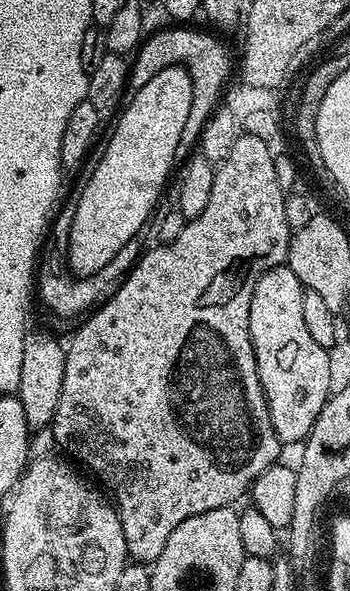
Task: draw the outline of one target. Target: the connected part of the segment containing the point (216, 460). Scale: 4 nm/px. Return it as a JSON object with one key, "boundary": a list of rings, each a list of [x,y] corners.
{"boundary":[[[241,133],[238,137],[238,141],[234,141],[234,146],[230,148],[230,153],[226,153],[224,160],[216,167],[214,189],[210,189],[210,201],[207,203],[206,209],[202,209],[202,213],[198,213],[196,219],[187,220],[182,229],[182,233],[178,233],[178,237],[174,237],[174,241],[153,246],[153,251],[146,252],[145,255],[133,265],[132,271],[130,267],[130,270],[125,274],[122,282],[113,290],[112,294],[107,296],[107,298],[83,320],[85,323],[77,329],[76,336],[72,339],[72,344],[68,343],[65,350],[65,376],[62,377],[62,389],[58,397],[57,411],[54,413],[50,424],[50,432],[52,431],[53,437],[56,438],[57,445],[65,451],[65,453],[63,452],[65,456],[73,455],[73,457],[68,457],[75,460],[81,468],[89,467],[89,469],[112,490],[113,496],[111,495],[111,498],[114,500],[116,512],[120,515],[122,533],[126,537],[128,558],[137,564],[151,565],[155,563],[158,557],[162,557],[162,549],[166,549],[166,541],[170,541],[170,533],[174,533],[174,529],[178,525],[182,525],[182,521],[186,521],[186,517],[198,517],[198,513],[206,513],[210,509],[236,505],[236,502],[238,502],[243,495],[245,498],[245,496],[249,494],[252,482],[254,482],[267,467],[272,466],[273,463],[281,458],[280,450],[282,450],[282,444],[278,433],[274,433],[274,425],[270,421],[270,409],[268,408],[268,402],[266,401],[264,390],[260,384],[260,378],[258,377],[258,367],[256,365],[256,358],[254,357],[252,338],[250,337],[250,297],[254,297],[254,285],[258,285],[258,281],[270,269],[281,266],[281,264],[287,260],[288,241],[290,238],[290,232],[286,225],[286,209],[284,208],[286,192],[278,185],[278,173],[274,173],[274,151],[271,151],[268,147],[271,147],[269,140],[263,139],[262,137],[254,137],[247,133]]]}

